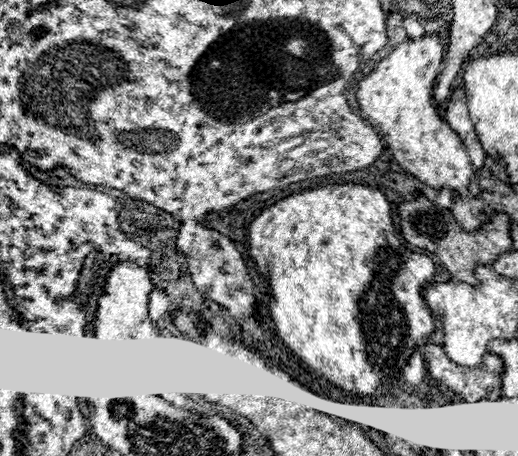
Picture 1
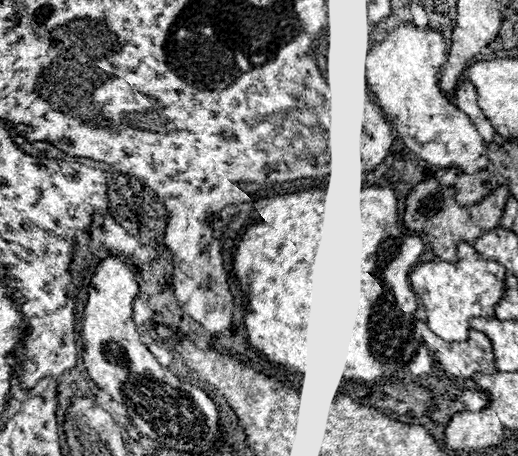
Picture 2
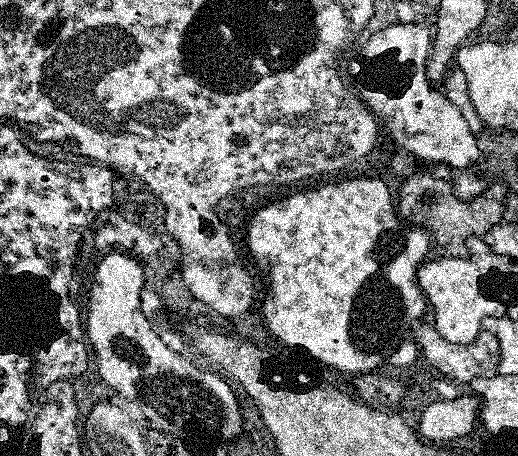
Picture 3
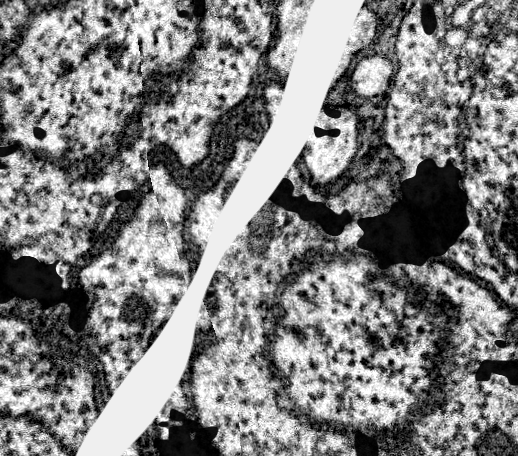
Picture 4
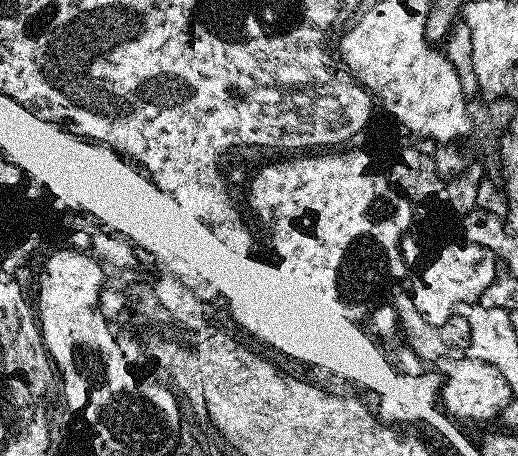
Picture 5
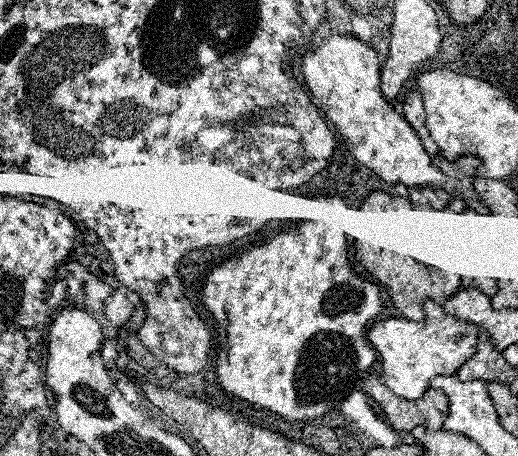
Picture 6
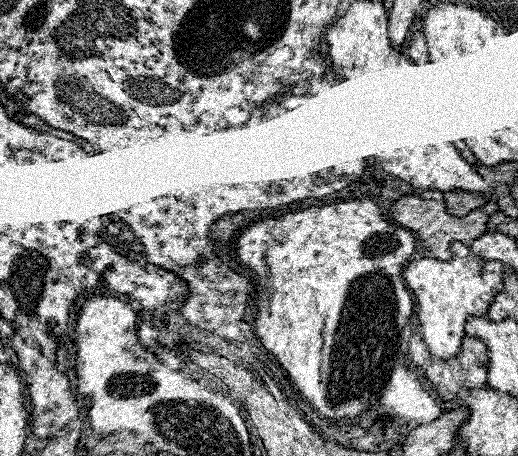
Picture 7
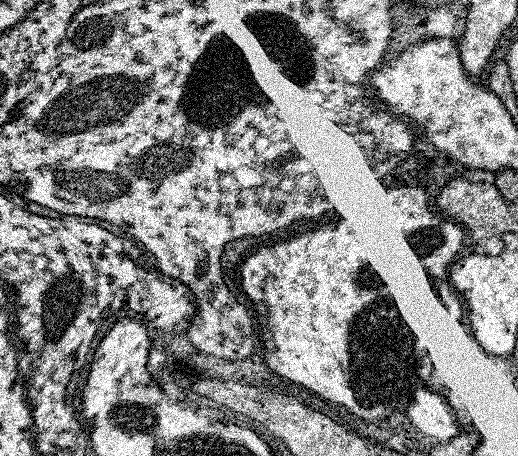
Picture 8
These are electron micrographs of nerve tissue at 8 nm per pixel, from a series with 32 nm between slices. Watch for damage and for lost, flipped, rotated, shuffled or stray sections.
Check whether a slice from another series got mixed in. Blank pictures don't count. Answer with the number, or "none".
4

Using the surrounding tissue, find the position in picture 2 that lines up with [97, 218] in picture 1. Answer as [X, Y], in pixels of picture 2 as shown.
[81, 194]

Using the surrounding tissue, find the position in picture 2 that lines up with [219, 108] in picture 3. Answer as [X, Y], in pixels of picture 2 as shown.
[204, 103]

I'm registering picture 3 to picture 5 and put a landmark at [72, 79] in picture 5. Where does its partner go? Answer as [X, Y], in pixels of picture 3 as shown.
[77, 95]

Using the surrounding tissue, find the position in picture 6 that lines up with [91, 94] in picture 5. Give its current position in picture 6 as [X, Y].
[52, 128]

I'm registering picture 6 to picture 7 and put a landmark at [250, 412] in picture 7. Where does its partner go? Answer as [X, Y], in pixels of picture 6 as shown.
[205, 444]

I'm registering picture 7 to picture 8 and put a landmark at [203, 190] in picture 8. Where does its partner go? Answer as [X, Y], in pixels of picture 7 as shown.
[191, 124]

